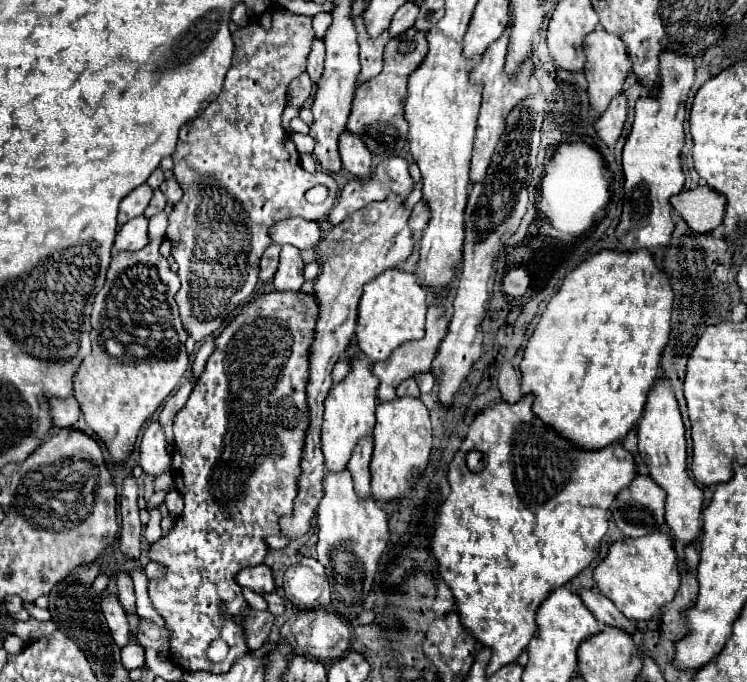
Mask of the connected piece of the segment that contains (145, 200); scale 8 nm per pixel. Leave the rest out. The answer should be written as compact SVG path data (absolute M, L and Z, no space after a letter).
M147 183L139 185L137 189L133 189L119 205L119 225L127 223L133 217L143 215L143 211L149 205L151 197L153 197L153 189Z

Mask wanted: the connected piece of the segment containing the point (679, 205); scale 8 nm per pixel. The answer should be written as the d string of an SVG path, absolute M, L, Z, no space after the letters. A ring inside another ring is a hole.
M707 185L671 197L671 205L695 233L713 231L725 213L725 197Z

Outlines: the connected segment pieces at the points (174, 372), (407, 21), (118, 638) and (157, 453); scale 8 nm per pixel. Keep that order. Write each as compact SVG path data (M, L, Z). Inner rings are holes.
M159 213L149 221L147 247L113 257L107 281L97 293L91 313L91 341L103 345L111 357L85 357L75 373L75 399L81 405L83 417L105 441L117 463L127 457L143 423L181 383L189 369L189 355L185 351L187 333L175 303L179 277L159 253L165 231L167 215ZM113 339L121 345L117 353L107 349Z
M413 1L403 3L403 5L395 11L395 15L393 15L393 21L391 21L391 27L389 27L389 35L391 35L391 37L397 37L399 33L411 29L413 23L415 23L415 19L417 19L417 11L419 11L419 7L417 7Z
M115 593L107 595L101 599L101 609L103 609L103 615L107 619L107 627L111 631L111 637L115 639L115 643L119 647L123 647L127 641L129 641L129 623L127 623L127 615L123 611L123 605L119 601L119 597Z
M159 421L149 423L149 427L143 433L139 465L149 475L159 475L163 471L169 471L169 467L171 467L171 457L167 453L165 431L159 425Z

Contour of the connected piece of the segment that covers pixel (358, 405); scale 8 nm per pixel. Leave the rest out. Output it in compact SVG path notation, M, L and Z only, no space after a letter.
M355 355L351 359L351 373L337 385L333 385L331 395L325 399L325 415L323 415L323 429L321 429L321 449L325 455L325 467L331 473L341 473L347 469L351 453L355 451L357 443L363 437L373 433L375 425L375 389L379 381L373 377L365 357Z

